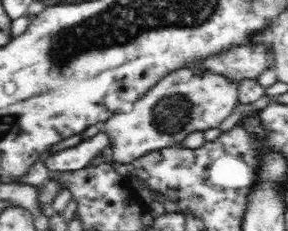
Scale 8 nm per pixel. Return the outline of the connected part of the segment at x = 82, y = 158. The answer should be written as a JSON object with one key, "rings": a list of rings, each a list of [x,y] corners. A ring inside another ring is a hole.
{"rings":[[[101,129],[95,136],[83,139],[73,147],[50,154],[44,162],[49,171],[81,170],[88,166],[91,158],[95,158],[109,148],[109,135]]]}

